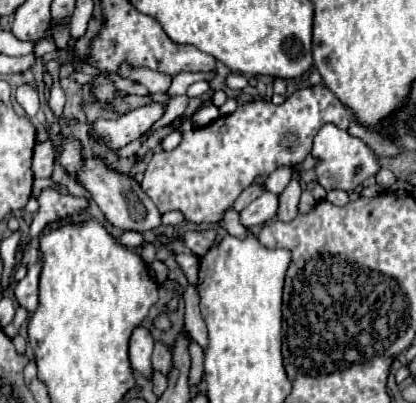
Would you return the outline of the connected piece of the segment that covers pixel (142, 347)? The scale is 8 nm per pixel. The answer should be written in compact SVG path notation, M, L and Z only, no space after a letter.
M137 326L131 334L129 342L129 360L133 370L139 370L151 376L151 352L153 352L153 336L145 326Z

